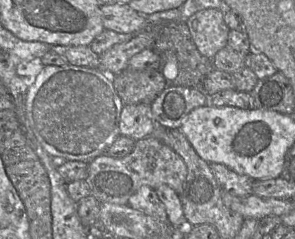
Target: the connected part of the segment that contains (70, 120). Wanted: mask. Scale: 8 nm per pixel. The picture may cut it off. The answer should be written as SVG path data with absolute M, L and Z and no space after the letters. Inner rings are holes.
M66 63L64 66L44 66L36 76L26 93L25 118L35 139L49 156L88 163L105 154L120 135L119 121L123 106L124 103L115 90L109 74L99 68Z

